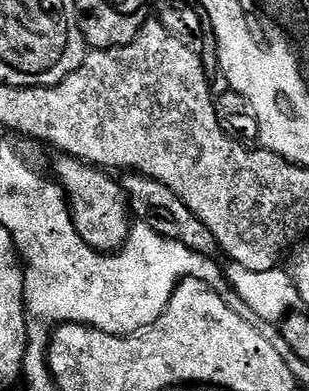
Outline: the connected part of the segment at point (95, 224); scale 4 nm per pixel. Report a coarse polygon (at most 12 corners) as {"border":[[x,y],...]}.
{"border":[[65,154],[55,176],[83,242],[110,254],[131,209],[108,171]]}

